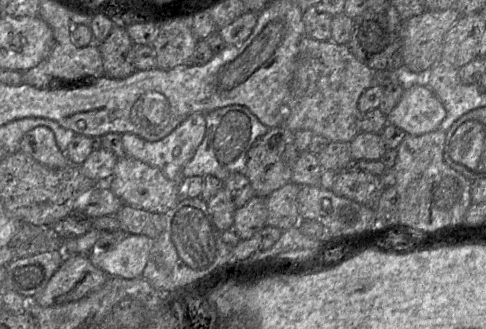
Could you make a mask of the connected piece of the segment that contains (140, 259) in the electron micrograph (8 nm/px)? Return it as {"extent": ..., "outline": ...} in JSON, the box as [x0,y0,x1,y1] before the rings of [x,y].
{"extent":[88,234,154,279],"outline":[[[126,234],[111,250],[96,251],[94,248],[88,254],[92,264],[104,271],[109,277],[134,279],[142,277],[154,240],[145,235]]]}

